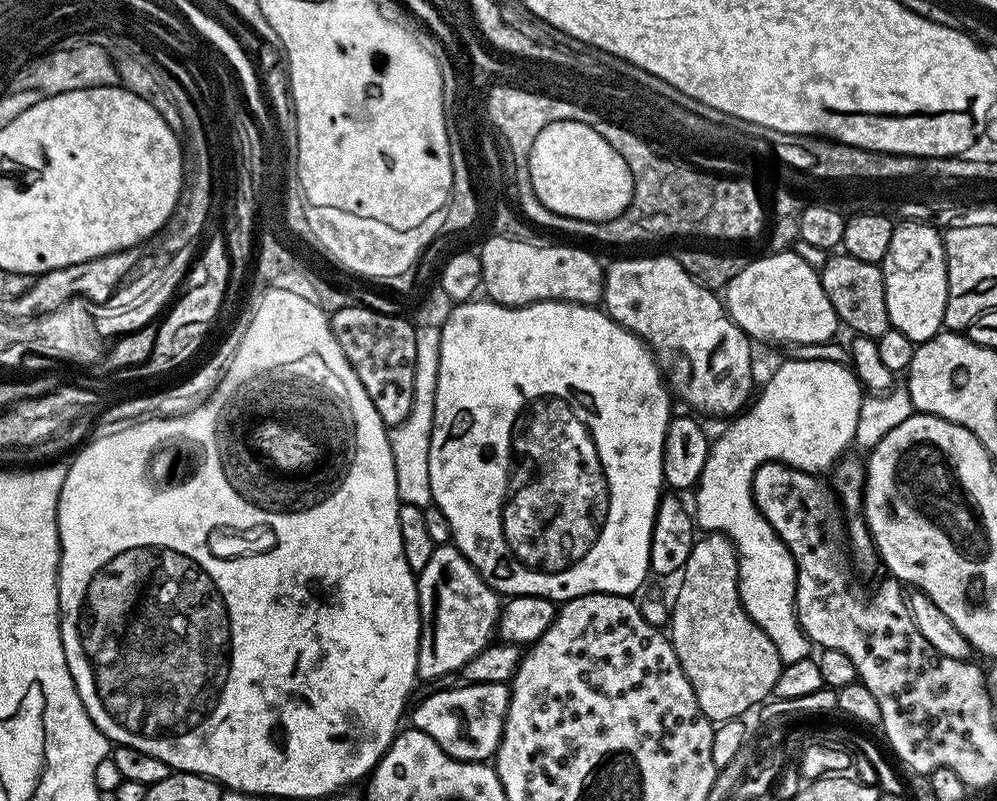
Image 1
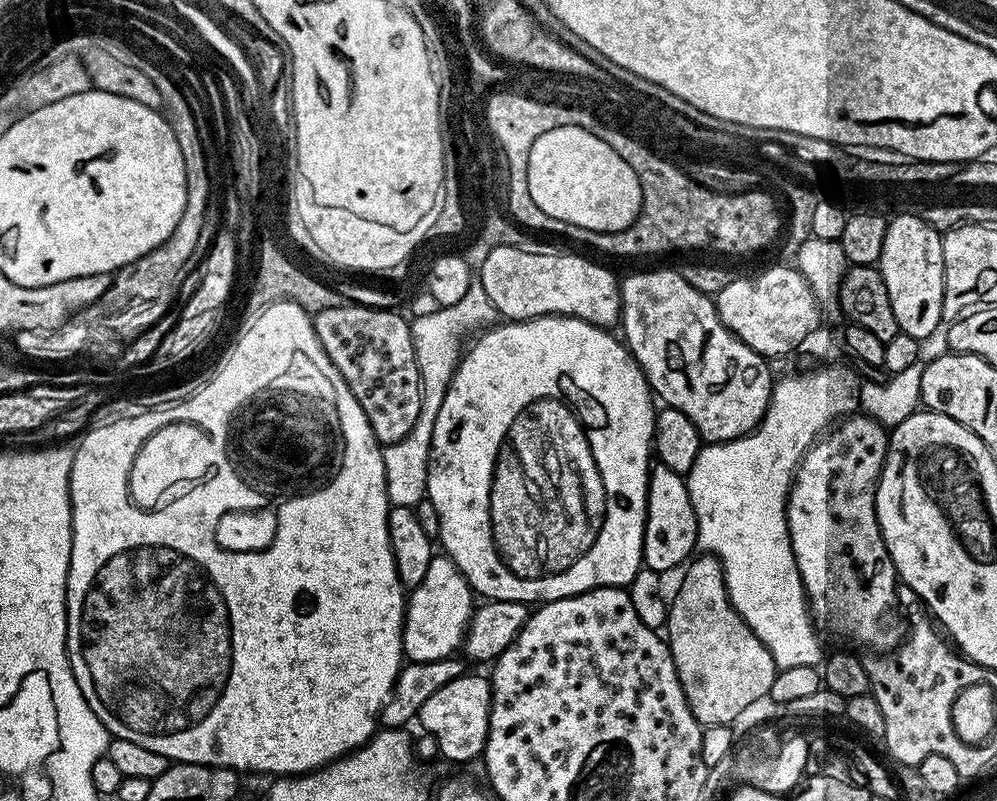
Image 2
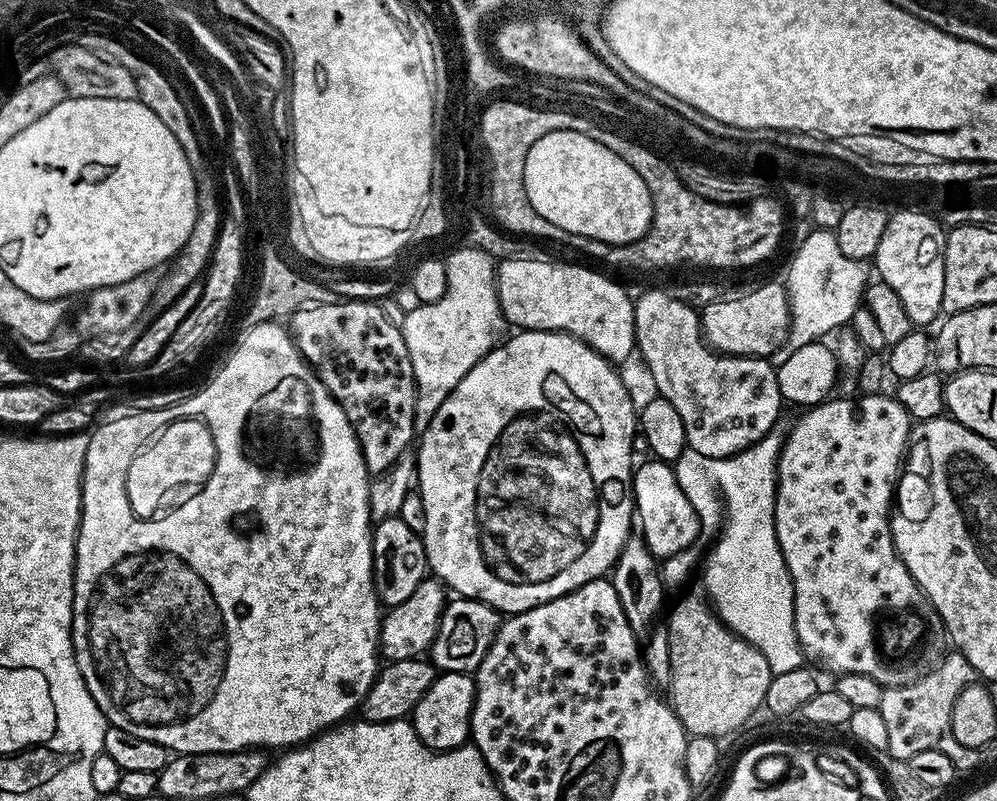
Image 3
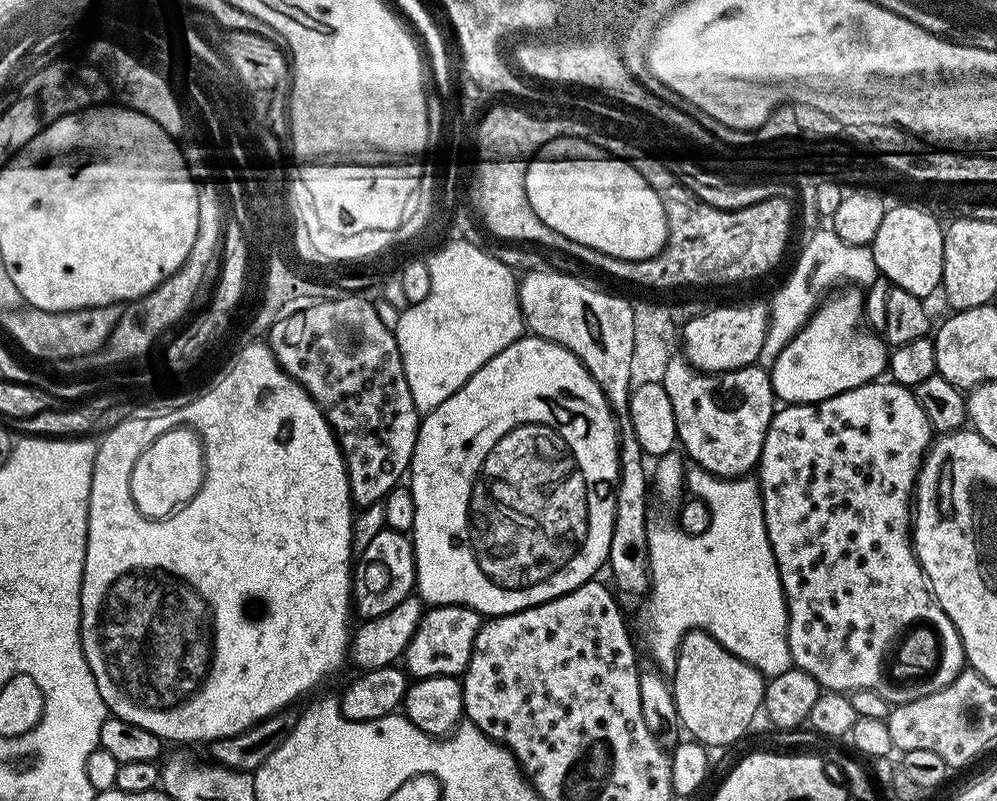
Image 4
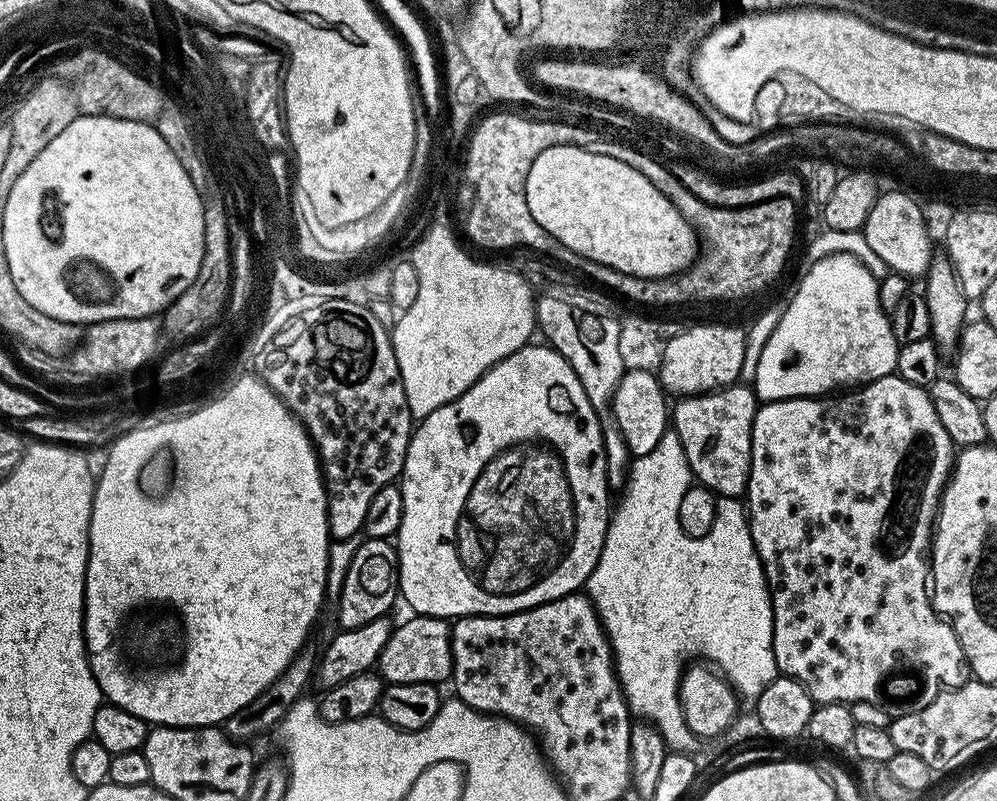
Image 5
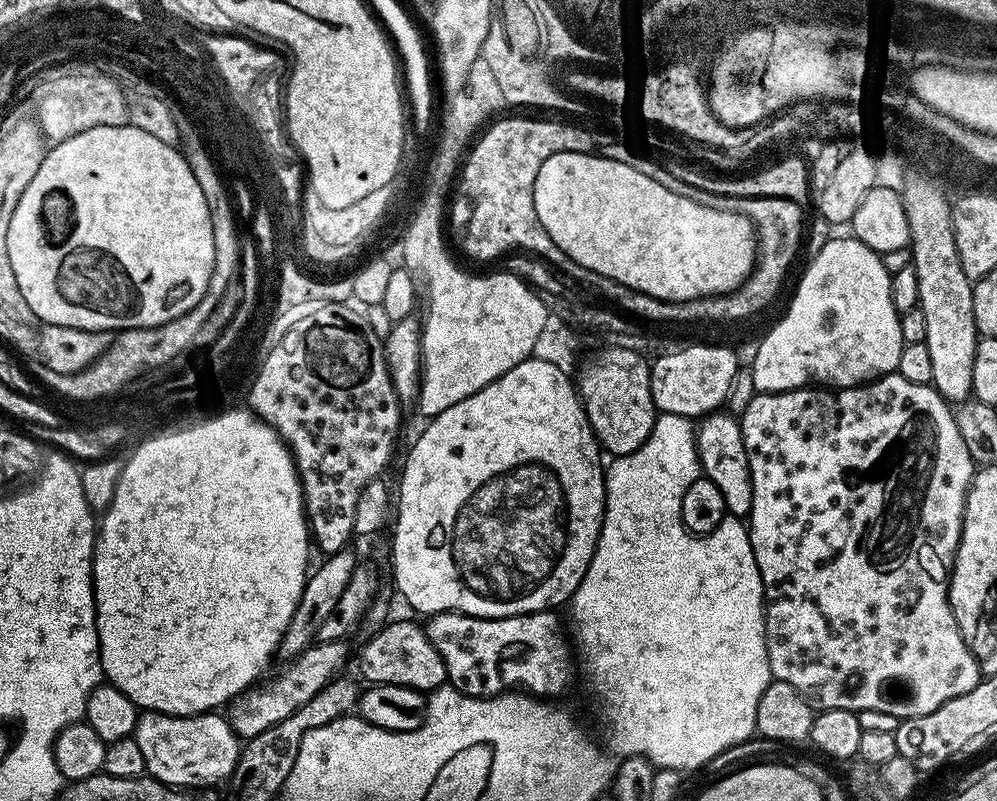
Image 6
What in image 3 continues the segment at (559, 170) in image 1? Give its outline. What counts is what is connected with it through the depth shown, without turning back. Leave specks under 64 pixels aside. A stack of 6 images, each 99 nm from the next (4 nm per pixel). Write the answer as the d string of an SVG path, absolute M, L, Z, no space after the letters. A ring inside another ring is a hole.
M554 130L538 138L538 142L530 146L530 154L526 154L524 181L530 206L534 206L534 210L546 218L546 222L554 222L554 226L570 230L570 234L582 234L586 238L607 244L633 244L646 235L652 225L652 199L643 178L636 169L618 158L614 150L606 150L602 142L594 142L594 138L581 132Z

